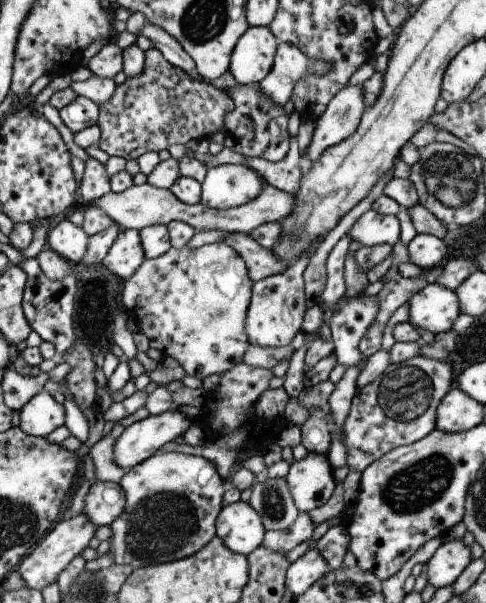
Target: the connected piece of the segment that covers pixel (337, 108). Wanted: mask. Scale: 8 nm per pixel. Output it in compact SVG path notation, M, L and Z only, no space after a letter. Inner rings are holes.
M346 85L330 99L323 112L316 118L305 156L311 162L332 145L344 140L358 126L365 106L360 85Z

